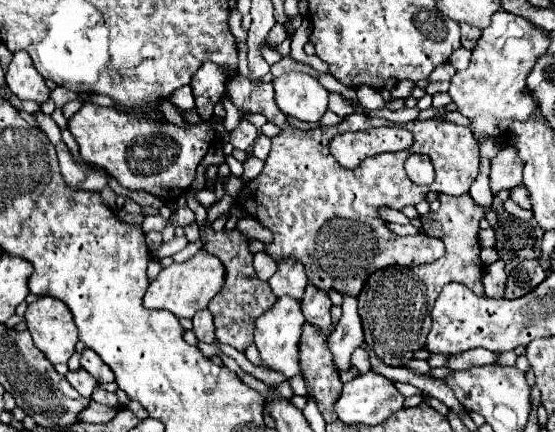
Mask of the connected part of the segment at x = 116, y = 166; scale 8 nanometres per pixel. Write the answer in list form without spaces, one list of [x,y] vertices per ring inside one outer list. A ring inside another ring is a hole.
[[[205,61],[199,71],[193,77],[191,89],[193,89],[193,97],[195,97],[195,111],[201,117],[201,123],[191,125],[191,127],[177,127],[173,123],[165,123],[165,121],[149,121],[149,119],[141,119],[123,111],[117,111],[113,107],[101,107],[95,103],[83,103],[83,107],[73,115],[73,121],[69,119],[69,131],[73,133],[75,141],[79,143],[81,149],[81,157],[95,165],[105,169],[107,173],[111,173],[123,187],[133,189],[133,191],[147,191],[155,197],[161,197],[165,201],[173,201],[179,199],[191,185],[193,177],[195,177],[195,169],[197,165],[203,161],[205,153],[209,151],[211,143],[215,141],[215,129],[209,125],[213,119],[213,107],[221,101],[221,97],[225,95],[225,83],[227,83],[227,75],[225,71],[221,71],[221,67],[215,67],[215,63]]]

